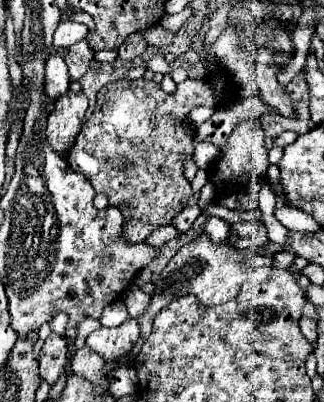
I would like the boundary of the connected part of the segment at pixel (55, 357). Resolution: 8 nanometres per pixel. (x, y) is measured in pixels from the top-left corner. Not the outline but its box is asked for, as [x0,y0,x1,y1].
[39,333,67,385]

